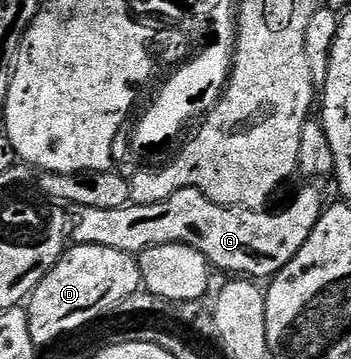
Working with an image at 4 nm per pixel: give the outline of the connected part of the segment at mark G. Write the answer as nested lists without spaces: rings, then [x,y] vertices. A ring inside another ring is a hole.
[[[185,188],[184,190],[176,190],[176,194],[172,194],[168,198],[164,198],[160,202],[152,202],[151,204],[136,204],[136,203],[128,203],[124,206],[120,206],[119,208],[109,208],[108,210],[99,210],[97,206],[84,206],[83,208],[78,208],[77,211],[75,211],[75,216],[72,215],[69,217],[68,220],[68,236],[71,241],[73,241],[74,244],[87,244],[88,246],[108,246],[112,250],[120,250],[121,252],[128,252],[131,254],[141,254],[145,250],[145,248],[151,248],[152,246],[160,246],[161,244],[183,244],[184,246],[192,246],[192,250],[200,250],[200,254],[204,254],[204,258],[208,261],[210,261],[211,265],[215,269],[223,268],[224,271],[230,272],[226,274],[245,274],[247,277],[250,278],[262,278],[258,276],[266,276],[265,278],[272,278],[274,275],[281,270],[284,266],[288,266],[288,262],[292,262],[292,258],[296,258],[296,254],[300,250],[300,246],[304,246],[304,242],[308,242],[308,234],[312,234],[312,230],[316,226],[316,222],[321,218],[322,213],[324,211],[324,203],[322,204],[322,192],[318,188],[302,188],[298,192],[298,197],[295,198],[294,201],[291,202],[290,205],[287,206],[287,208],[282,208],[279,210],[279,212],[266,212],[267,210],[259,210],[257,208],[240,208],[237,206],[231,206],[229,204],[218,204],[214,200],[210,200],[207,198],[207,196],[204,195],[200,190],[196,190],[195,188]]]

